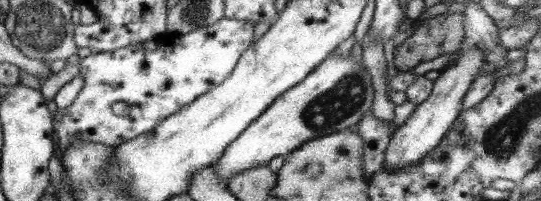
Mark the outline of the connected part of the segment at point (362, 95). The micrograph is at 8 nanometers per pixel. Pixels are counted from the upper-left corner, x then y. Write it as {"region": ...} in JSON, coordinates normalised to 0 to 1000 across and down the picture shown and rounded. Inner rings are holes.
{"region":[[[608,274],[571,378],[566,378],[553,418],[514,478],[497,537],[471,607],[466,607],[409,771],[401,811],[394,811],[399,871],[418,910],[431,861],[451,851],[453,841],[473,826],[495,826],[501,791],[538,766],[555,716],[645,642],[656,622],[686,547],[691,493],[691,448],[686,373],[678,358],[675,323],[665,313],[651,274],[628,284]]]}

